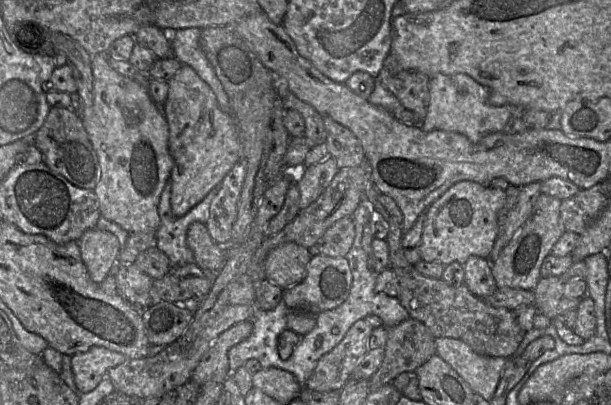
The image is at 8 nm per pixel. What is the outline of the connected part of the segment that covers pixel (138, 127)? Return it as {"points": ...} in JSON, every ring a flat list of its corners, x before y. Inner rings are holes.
{"points":[[107,53,93,55,91,65,92,106,82,109,81,118,100,164,100,178,93,189,99,201,100,215,128,233,157,231,161,223,158,213,160,197,174,164,169,151,168,123,146,86,115,71,108,63]]}

